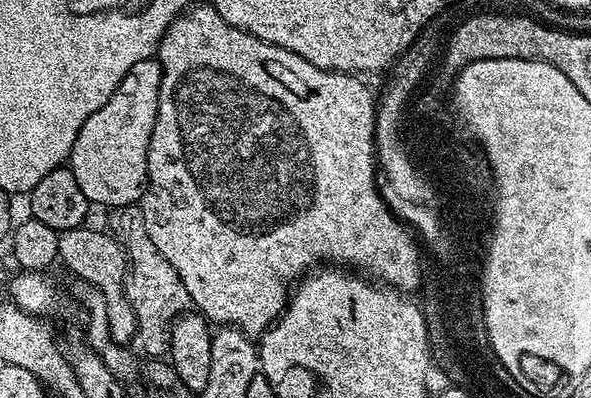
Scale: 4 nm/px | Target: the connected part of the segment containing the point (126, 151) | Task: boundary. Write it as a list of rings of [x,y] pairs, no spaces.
[[[155,57],[145,59],[141,63],[133,63],[129,71],[125,71],[125,79],[117,83],[117,91],[109,95],[105,107],[93,111],[89,119],[77,131],[77,139],[71,148],[69,167],[73,171],[73,179],[77,179],[85,199],[92,206],[107,205],[111,209],[120,209],[128,204],[130,193],[138,194],[147,184],[147,156],[149,155],[149,139],[153,135],[153,123],[157,119],[157,103],[161,91],[161,67]]]

